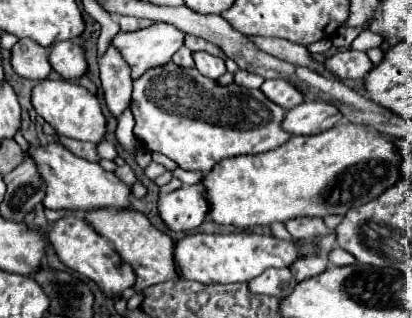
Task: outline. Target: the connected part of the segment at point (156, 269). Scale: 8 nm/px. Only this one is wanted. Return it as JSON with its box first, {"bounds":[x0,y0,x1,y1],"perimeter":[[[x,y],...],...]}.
{"bounds":[84,209,176,293],"perimeter":[[[94,209],[94,213],[86,213],[84,217],[98,235],[102,235],[112,247],[118,251],[122,261],[130,263],[136,275],[136,287],[134,291],[140,293],[156,283],[164,283],[170,279],[176,279],[176,265],[174,265],[174,241],[154,229],[146,215],[142,215],[136,209]]]}

